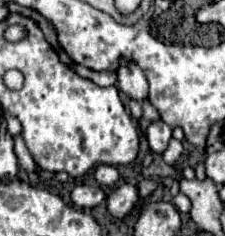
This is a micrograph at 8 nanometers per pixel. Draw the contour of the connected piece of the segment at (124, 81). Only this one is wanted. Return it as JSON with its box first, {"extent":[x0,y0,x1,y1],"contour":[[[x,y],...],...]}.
{"extent":[116,59,148,101],"contour":[[[122,59],[116,75],[118,75],[118,89],[124,91],[128,97],[132,97],[136,101],[144,101],[148,97],[146,77],[134,61]]]}

